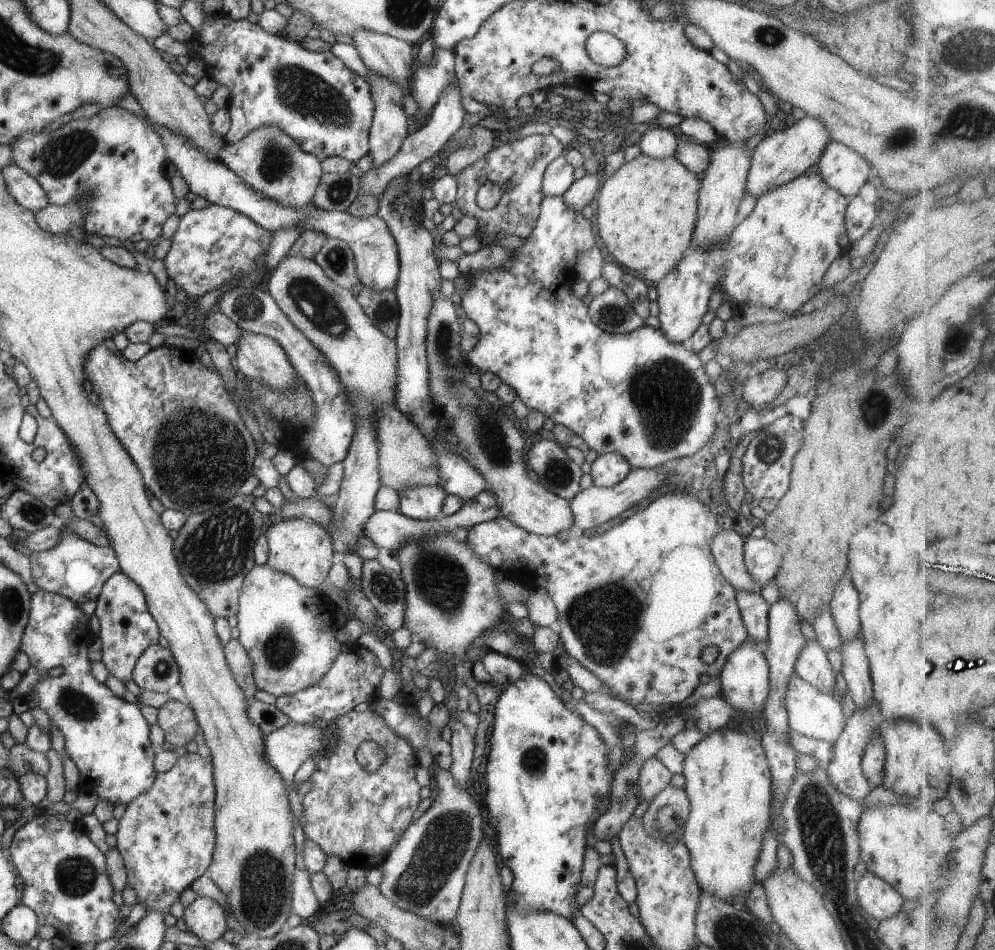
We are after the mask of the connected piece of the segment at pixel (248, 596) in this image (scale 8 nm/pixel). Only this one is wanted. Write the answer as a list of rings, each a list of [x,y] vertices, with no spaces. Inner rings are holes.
[[[267,563],[255,565],[246,574],[239,597],[238,641],[252,660],[254,678],[259,690],[280,697],[296,694],[312,684],[316,684],[332,666],[340,654],[342,644],[336,640],[336,630],[340,627],[335,620],[338,608],[321,592],[314,588],[301,586],[292,576],[272,570]]]

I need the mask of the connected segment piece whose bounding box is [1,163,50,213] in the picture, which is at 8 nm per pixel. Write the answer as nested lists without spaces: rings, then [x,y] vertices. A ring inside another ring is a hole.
[[[12,163],[1,170],[7,178],[8,190],[11,191],[12,197],[16,200],[16,203],[24,209],[36,213],[38,210],[42,210],[42,208],[45,208],[50,204],[48,201],[48,194],[44,191],[44,188],[42,188],[36,181],[36,178],[32,178],[27,171],[21,170],[15,163]]]

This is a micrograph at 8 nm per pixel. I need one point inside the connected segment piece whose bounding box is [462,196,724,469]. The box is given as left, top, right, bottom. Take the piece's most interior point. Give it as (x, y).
(638, 394)

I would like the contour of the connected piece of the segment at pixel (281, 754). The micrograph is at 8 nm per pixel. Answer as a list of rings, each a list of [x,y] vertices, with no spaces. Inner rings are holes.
[[[293,721],[288,722],[286,726],[282,726],[278,728],[278,730],[270,732],[270,734],[264,735],[264,756],[266,760],[268,760],[268,764],[270,764],[270,766],[280,774],[280,778],[284,780],[291,811],[293,811],[302,828],[304,828],[304,818],[302,818],[302,809],[300,806],[301,795],[298,794],[295,789],[294,776],[308,758],[315,758],[322,754],[324,740],[321,740],[321,736],[324,736],[324,725],[300,724]]]

